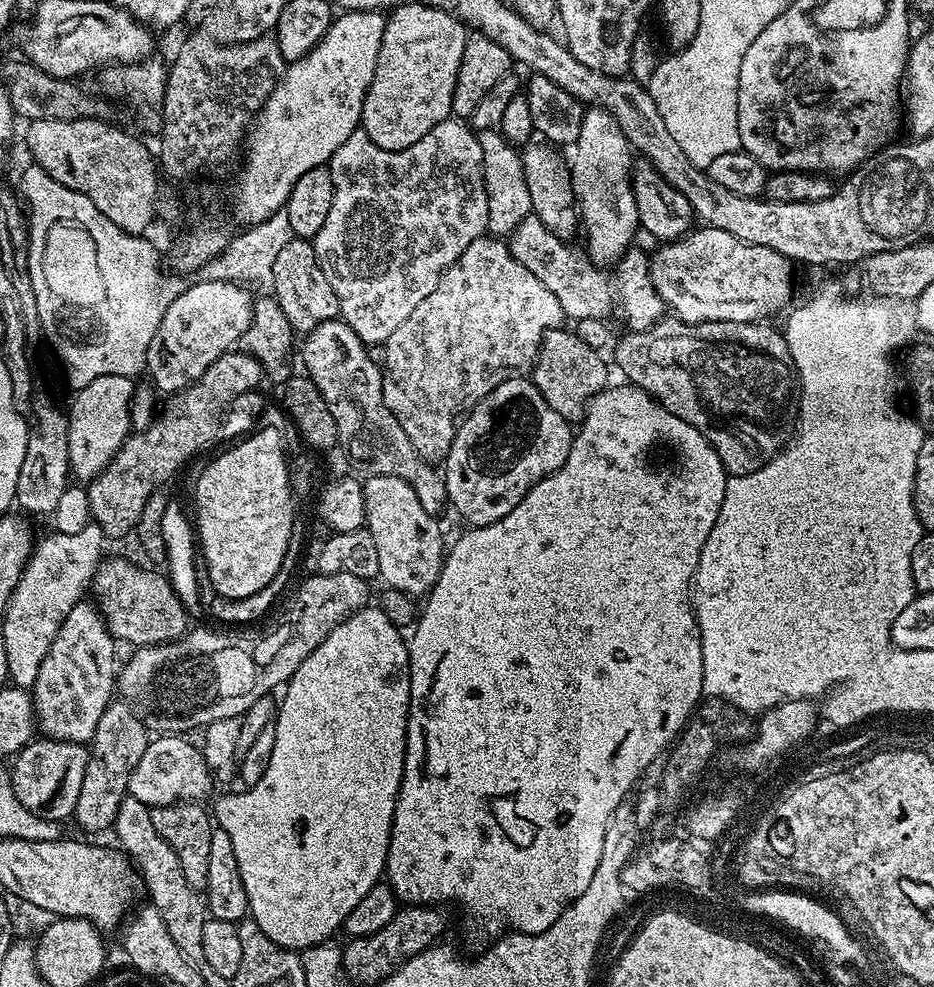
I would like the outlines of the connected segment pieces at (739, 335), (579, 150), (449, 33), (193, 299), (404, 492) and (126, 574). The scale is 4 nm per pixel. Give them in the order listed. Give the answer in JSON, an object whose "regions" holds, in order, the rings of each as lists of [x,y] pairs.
{"regions":[[[[707,320],[701,324],[680,322],[675,326],[677,328],[671,328],[667,322],[661,322],[641,332],[625,331],[625,336],[616,344],[616,364],[624,375],[621,377],[633,388],[640,388],[653,396],[670,410],[670,414],[690,422],[690,426],[700,431],[710,446],[714,446],[729,476],[757,472],[779,454],[798,415],[796,368],[792,365],[792,355],[788,353],[783,331],[779,327],[771,328],[768,322],[754,320]]],[[[592,106],[585,111],[582,130],[578,130],[578,138],[571,152],[570,169],[579,223],[582,232],[584,230],[588,235],[586,251],[598,265],[615,265],[633,247],[635,240],[632,239],[640,228],[638,206],[634,202],[632,189],[634,149],[626,134],[622,134],[622,126],[614,122],[614,114],[602,107]]],[[[401,2],[398,7],[387,13],[385,33],[382,34],[381,49],[378,52],[377,70],[370,82],[365,102],[362,106],[362,130],[382,150],[397,152],[414,146],[434,126],[452,116],[452,99],[458,70],[462,62],[462,50],[466,46],[469,33],[463,20],[446,10],[426,6],[422,2],[408,4]]],[[[200,280],[197,284],[189,286],[185,292],[180,292],[171,297],[168,308],[162,314],[162,320],[158,323],[158,330],[148,347],[148,353],[144,359],[146,376],[149,376],[151,387],[157,393],[175,394],[189,388],[212,365],[223,352],[235,349],[241,343],[244,331],[252,324],[252,309],[254,296],[247,292],[249,289],[243,283],[231,280]]],[[[369,475],[367,479],[363,481],[366,498],[364,522],[378,550],[379,579],[385,580],[387,587],[410,597],[427,597],[438,582],[446,555],[446,540],[444,544],[444,536],[440,533],[441,521],[426,514],[410,482],[402,482],[402,478],[394,476]]],[[[105,559],[92,575],[91,599],[104,617],[109,634],[117,641],[125,640],[131,646],[143,646],[178,640],[189,631],[188,612],[176,597],[168,576],[159,576],[156,573],[159,571],[143,567],[135,568],[128,560]]]]}

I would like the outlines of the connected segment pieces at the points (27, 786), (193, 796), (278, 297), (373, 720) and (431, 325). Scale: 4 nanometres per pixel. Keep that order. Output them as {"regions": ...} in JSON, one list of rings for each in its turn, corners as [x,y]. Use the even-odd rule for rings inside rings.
{"regions":[[[[33,739],[13,757],[11,774],[8,781],[15,797],[32,813],[44,820],[65,821],[75,813],[82,780],[85,777],[89,749],[78,743],[66,740]]],[[[160,734],[149,739],[146,754],[142,754],[138,766],[134,766],[134,774],[130,774],[128,783],[128,795],[149,806],[200,802],[212,786],[214,787],[212,771],[208,768],[201,749],[196,744],[192,745],[183,735]]],[[[295,238],[283,247],[274,263],[274,290],[274,299],[282,306],[293,333],[307,334],[322,322],[340,316],[338,294],[334,294],[326,274],[322,274],[322,266],[318,266],[311,240]]],[[[365,606],[352,616],[347,616],[341,624],[334,626],[330,634],[298,666],[298,670],[288,679],[283,689],[284,697],[279,697],[279,712],[276,714],[274,734],[274,754],[270,754],[270,766],[258,783],[245,787],[244,792],[236,792],[226,800],[224,817],[218,820],[218,827],[230,834],[230,844],[234,846],[236,865],[240,871],[240,881],[246,890],[250,919],[274,942],[283,948],[303,950],[315,944],[323,944],[333,939],[332,935],[344,927],[344,920],[370,894],[375,884],[381,883],[388,866],[388,847],[394,822],[396,799],[400,784],[404,780],[404,751],[408,733],[408,703],[410,702],[410,670],[408,669],[408,646],[405,637],[400,637],[401,629],[390,620],[379,606]]],[[[485,234],[470,242],[456,263],[444,271],[426,302],[421,302],[418,310],[390,334],[382,348],[384,401],[402,430],[406,430],[410,446],[414,446],[423,460],[445,460],[461,417],[504,380],[531,373],[545,334],[552,328],[561,327],[565,320],[558,298],[554,298],[554,294],[550,294],[550,290],[546,290],[546,286],[512,256],[503,239]]]]}

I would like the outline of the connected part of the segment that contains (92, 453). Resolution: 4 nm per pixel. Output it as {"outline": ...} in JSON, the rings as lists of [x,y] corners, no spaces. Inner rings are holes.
{"outline":[[[103,376],[94,378],[90,386],[79,389],[73,395],[76,397],[73,398],[72,405],[67,405],[66,408],[70,442],[68,471],[73,481],[92,481],[112,461],[114,454],[118,454],[132,428],[130,410],[136,390],[137,385],[131,376]]]}

